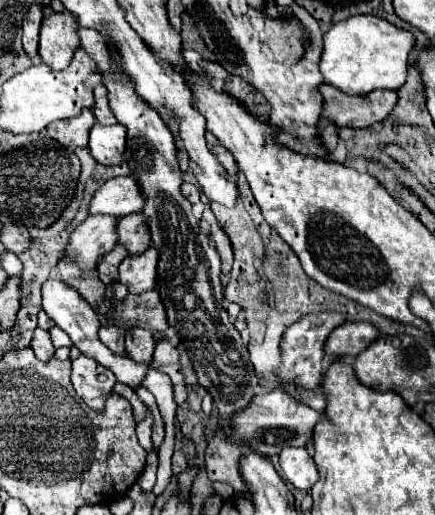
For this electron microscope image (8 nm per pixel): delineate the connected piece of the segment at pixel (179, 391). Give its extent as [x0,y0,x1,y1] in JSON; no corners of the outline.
[154,330,186,404]

